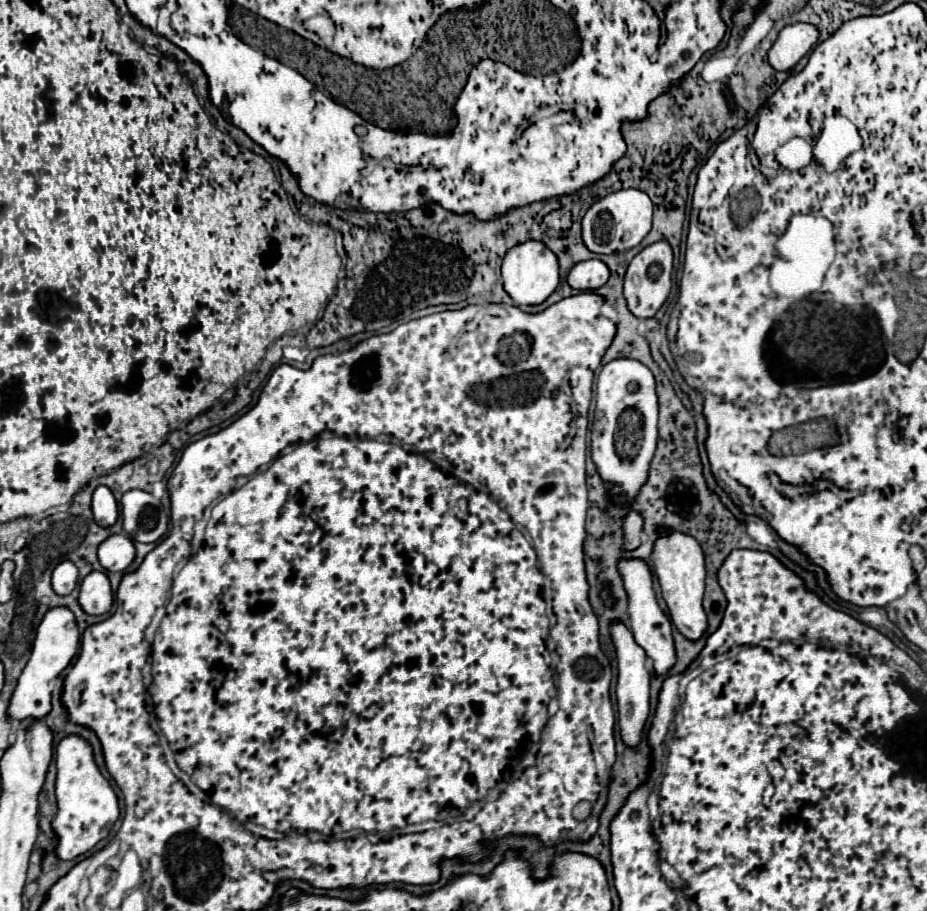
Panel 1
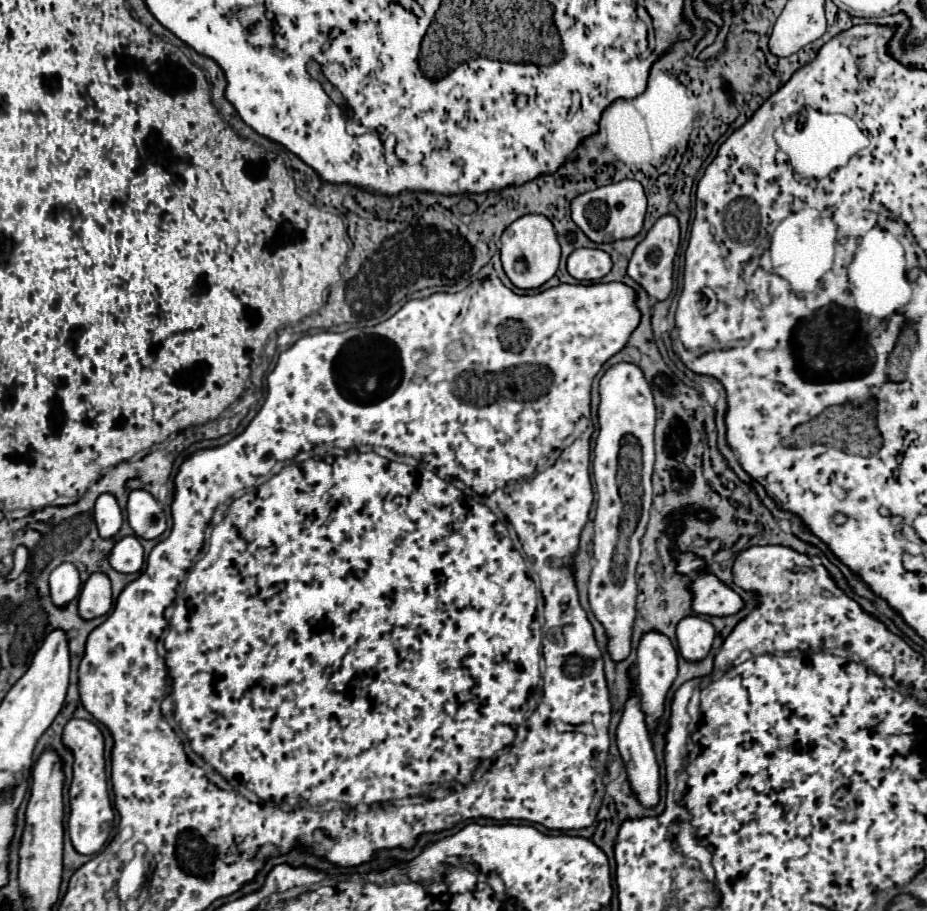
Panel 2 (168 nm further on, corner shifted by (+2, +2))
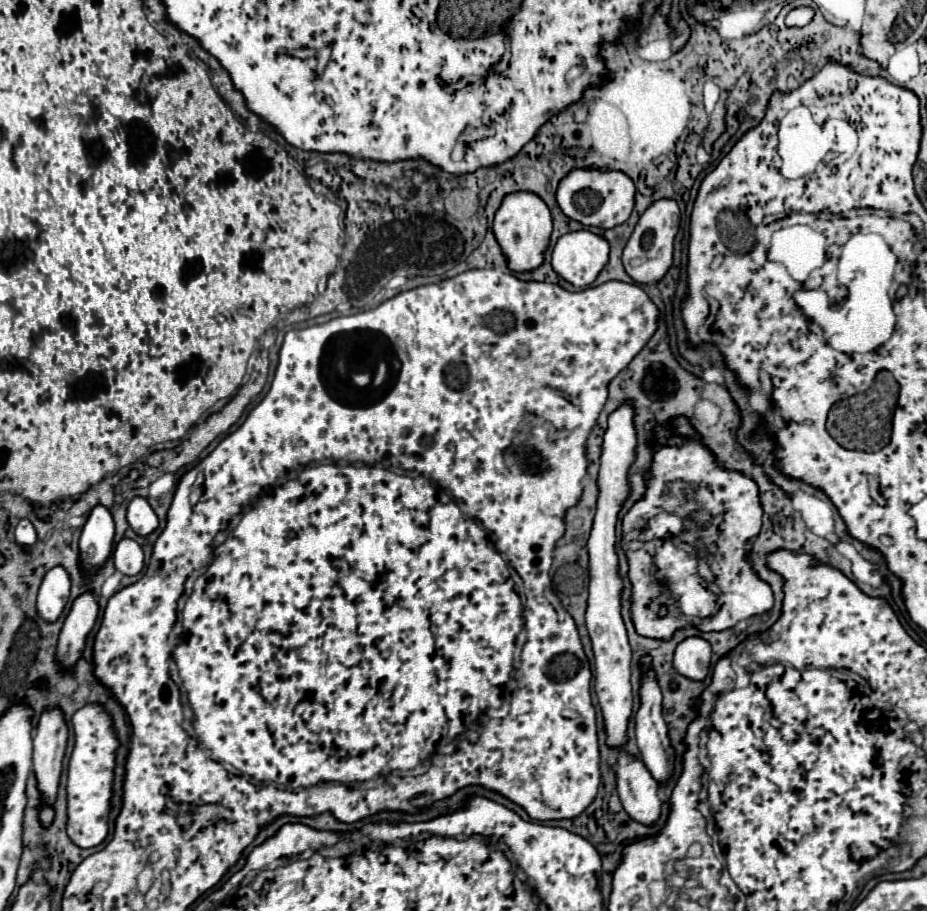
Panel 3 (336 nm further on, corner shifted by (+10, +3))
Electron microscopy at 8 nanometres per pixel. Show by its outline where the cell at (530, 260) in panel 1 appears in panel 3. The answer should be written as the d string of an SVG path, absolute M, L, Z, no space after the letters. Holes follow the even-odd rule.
M520 191L518 195L508 195L502 201L502 207L496 211L492 231L506 257L506 265L512 273L534 271L544 263L544 253L550 245L550 235L552 235L552 217L546 203L542 203L538 195Z

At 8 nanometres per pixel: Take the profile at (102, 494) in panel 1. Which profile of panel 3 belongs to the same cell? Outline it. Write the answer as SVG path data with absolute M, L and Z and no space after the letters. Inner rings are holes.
M96 505L88 515L80 535L80 559L84 571L104 565L114 543L114 521L104 505Z

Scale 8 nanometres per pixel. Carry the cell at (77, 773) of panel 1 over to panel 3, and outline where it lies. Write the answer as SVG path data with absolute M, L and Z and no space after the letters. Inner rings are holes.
M86 705L72 717L74 751L67 769L68 837L80 849L98 847L108 835L108 811L114 777L114 751L118 747L112 721L100 705Z

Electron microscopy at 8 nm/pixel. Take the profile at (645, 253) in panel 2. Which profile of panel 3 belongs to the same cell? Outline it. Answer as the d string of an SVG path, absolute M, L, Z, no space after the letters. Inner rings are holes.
M662 199L652 203L640 221L636 223L634 233L630 235L626 247L624 247L624 269L626 273L640 285L652 285L664 279L666 271L672 265L672 251L674 251L674 237L678 231L678 221L680 221L680 209L676 201L672 199Z

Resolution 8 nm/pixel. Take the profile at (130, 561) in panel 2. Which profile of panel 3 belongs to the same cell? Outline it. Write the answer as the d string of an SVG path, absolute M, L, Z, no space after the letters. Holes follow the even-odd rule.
M122 539L114 553L114 565L116 565L116 571L124 573L124 575L138 575L144 567L144 555L142 555L142 549L136 541L132 539Z

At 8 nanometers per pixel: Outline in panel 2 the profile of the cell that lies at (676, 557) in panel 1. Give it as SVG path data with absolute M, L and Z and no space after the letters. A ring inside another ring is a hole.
M688 616L680 620L676 638L678 638L678 650L684 660L698 662L704 660L712 648L716 630L710 622L704 622L702 618Z

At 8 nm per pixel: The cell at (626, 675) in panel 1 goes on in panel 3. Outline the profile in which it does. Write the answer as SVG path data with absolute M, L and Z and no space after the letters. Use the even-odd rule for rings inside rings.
M622 753L614 767L618 795L626 813L640 823L654 825L660 817L658 783L638 755Z

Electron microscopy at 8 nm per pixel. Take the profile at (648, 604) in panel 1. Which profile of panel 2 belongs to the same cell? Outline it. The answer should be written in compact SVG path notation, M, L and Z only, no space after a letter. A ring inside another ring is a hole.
M648 632L642 636L640 646L638 646L638 658L636 658L636 668L638 668L638 692L640 692L640 708L644 712L644 720L648 726L648 732L654 734L658 720L664 714L664 700L666 694L678 674L678 654L670 640L658 632Z

